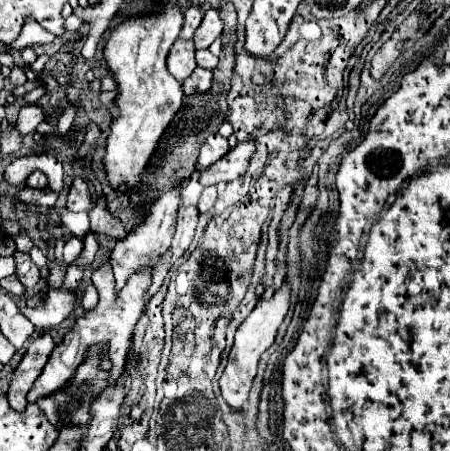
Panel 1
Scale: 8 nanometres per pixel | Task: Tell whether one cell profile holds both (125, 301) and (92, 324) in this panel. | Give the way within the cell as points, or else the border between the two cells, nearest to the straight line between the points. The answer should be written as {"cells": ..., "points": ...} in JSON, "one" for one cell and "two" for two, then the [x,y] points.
{"cells":"one","points":[[116,309]]}

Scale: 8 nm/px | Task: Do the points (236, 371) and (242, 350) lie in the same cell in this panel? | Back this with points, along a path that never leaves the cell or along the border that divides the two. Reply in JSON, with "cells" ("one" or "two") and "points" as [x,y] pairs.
{"cells":"one","points":[[242,361]]}

